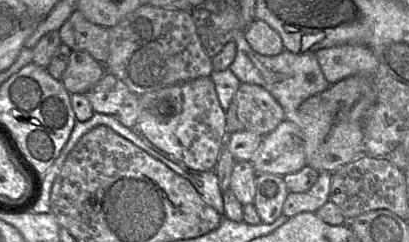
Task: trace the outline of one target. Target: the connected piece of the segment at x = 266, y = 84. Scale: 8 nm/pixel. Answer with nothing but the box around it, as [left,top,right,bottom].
[229,32,330,118]

